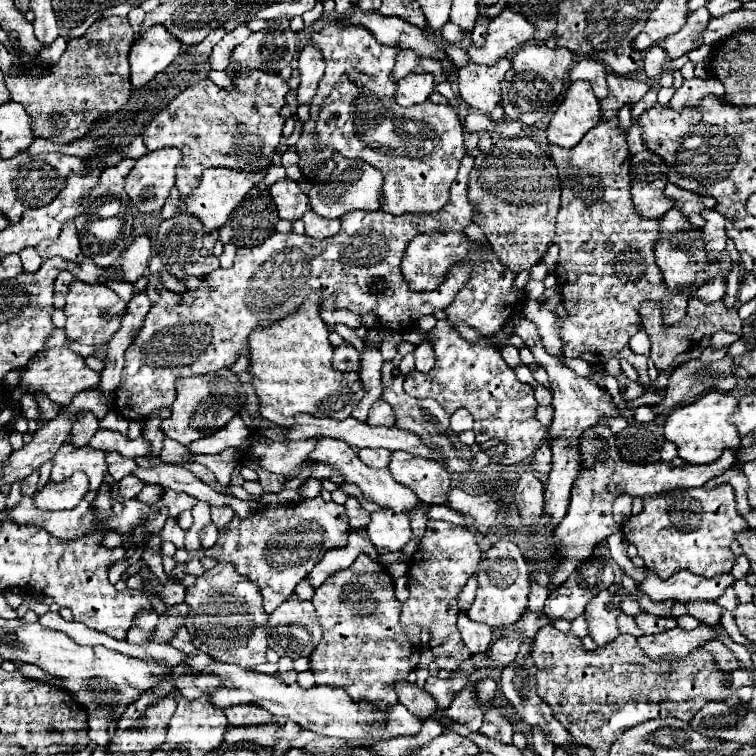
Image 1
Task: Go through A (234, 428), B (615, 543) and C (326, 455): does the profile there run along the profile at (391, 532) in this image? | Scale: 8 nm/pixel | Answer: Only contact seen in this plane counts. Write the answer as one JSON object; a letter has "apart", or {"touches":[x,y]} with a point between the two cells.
{"A":"apart","B":"apart","C":{"touches":[393,510]}}

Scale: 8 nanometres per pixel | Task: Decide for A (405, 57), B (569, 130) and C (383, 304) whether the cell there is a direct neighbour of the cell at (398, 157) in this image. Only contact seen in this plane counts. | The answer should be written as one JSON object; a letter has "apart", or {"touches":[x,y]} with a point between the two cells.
{"A":{"touches":[393,66]},"B":"apart","C":{"touches":[418,212]}}

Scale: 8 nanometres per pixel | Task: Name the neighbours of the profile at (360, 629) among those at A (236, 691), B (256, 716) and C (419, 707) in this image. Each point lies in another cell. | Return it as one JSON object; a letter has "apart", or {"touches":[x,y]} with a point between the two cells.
{"A":{"touches":[357,700]},"B":"apart","C":{"touches":[394,688]}}

